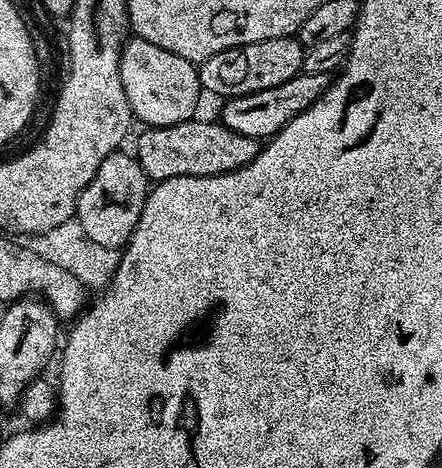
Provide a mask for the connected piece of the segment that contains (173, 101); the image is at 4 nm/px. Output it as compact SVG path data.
M137 36L122 47L120 80L124 84L124 96L128 96L130 113L137 121L138 118L142 121L143 127L191 121L198 97L204 94L195 63L184 60L184 56L176 56L176 52L168 52L168 48L156 48L156 44Z

